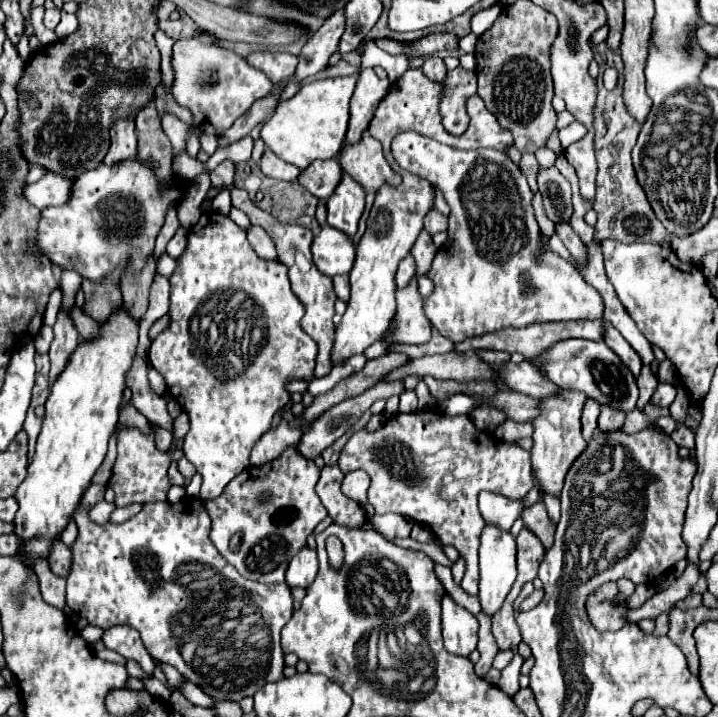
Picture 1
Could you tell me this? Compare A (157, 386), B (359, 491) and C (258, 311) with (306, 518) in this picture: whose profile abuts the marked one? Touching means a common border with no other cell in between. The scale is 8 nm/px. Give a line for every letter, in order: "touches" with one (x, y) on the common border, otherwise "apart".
A: apart
B: apart
C: touches (226, 484)

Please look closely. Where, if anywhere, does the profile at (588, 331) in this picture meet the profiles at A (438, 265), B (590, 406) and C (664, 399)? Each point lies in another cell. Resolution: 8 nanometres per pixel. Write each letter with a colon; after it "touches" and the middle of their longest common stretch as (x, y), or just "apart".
A: touches (528, 324)
B: apart
C: apart

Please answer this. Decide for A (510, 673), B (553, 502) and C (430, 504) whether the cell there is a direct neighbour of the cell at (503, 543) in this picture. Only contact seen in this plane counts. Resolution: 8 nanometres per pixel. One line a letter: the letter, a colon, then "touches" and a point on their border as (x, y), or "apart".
A: apart
B: apart
C: touches (478, 559)

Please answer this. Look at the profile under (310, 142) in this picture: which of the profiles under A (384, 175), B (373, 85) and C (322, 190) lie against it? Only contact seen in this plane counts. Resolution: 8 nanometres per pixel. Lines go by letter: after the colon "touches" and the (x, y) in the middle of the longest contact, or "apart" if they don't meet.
A: touches (340, 150)
B: touches (348, 109)
C: touches (318, 159)

